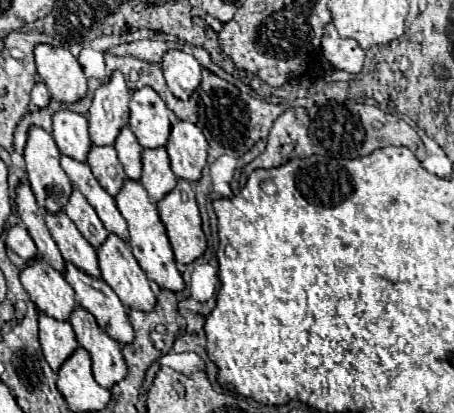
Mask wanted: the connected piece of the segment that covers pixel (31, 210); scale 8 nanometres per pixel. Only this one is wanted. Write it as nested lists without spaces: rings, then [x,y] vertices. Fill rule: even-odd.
[[[22,179],[16,187],[16,211],[20,215],[20,219],[24,221],[30,237],[34,239],[38,253],[58,271],[64,271],[64,259],[58,251],[56,241],[52,239],[46,223],[44,223],[44,209],[40,209],[40,205],[36,203],[36,197],[30,189],[30,183],[26,179]]]

